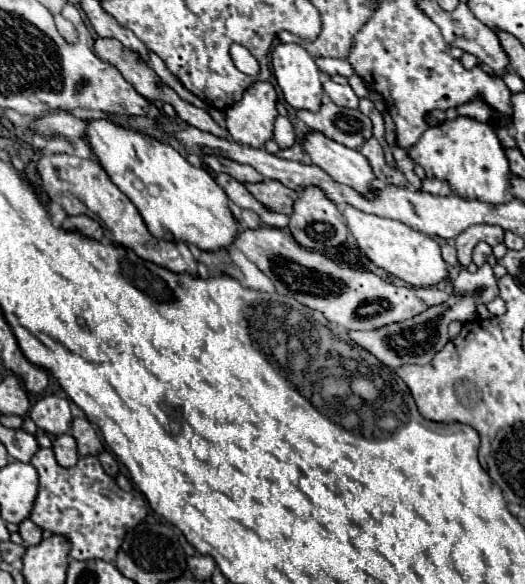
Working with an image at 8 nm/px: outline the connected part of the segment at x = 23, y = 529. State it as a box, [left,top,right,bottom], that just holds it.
[18,518,42,546]

